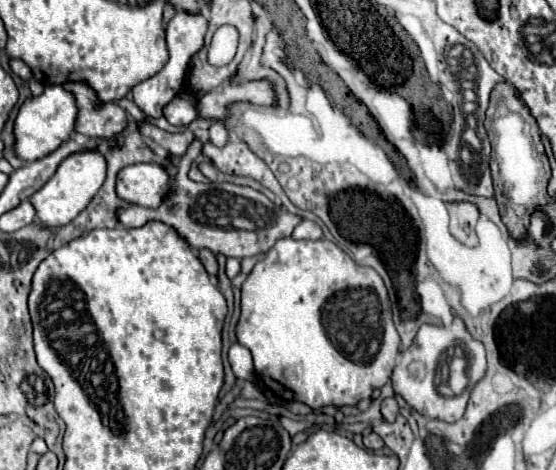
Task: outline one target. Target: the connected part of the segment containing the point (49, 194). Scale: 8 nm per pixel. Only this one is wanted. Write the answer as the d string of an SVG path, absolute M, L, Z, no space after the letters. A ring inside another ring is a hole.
M85 151L85 153L69 155L67 159L61 161L55 175L29 199L31 205L35 207L37 223L45 229L67 225L87 207L87 203L101 189L103 181L105 181L105 159L99 151Z

